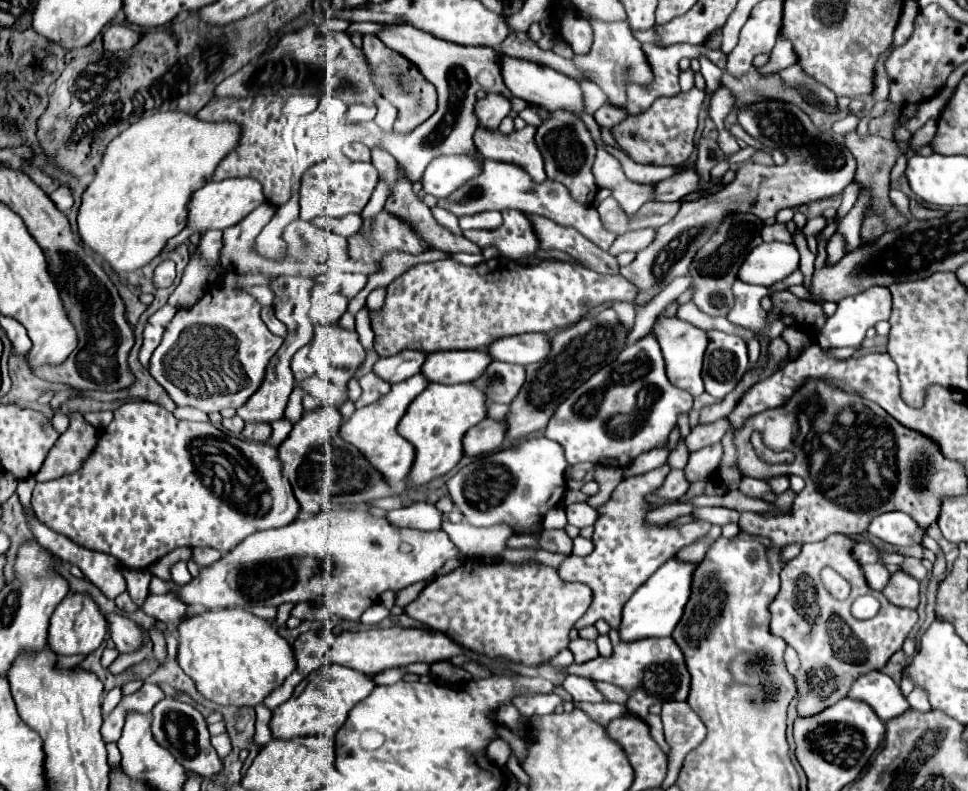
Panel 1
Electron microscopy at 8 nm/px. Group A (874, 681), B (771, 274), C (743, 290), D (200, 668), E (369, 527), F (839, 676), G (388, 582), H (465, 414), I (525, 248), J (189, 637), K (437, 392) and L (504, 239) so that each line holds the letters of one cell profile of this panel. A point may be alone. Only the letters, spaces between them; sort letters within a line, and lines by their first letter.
A
B
C
D J
E G
F
H K
I L

